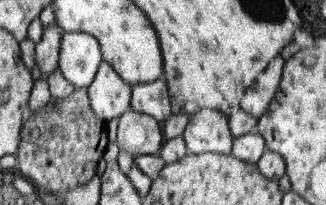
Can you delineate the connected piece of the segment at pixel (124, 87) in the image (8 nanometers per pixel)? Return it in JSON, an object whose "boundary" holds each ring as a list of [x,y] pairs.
{"boundary":[[[105,61],[99,65],[88,98],[94,114],[105,122],[121,117],[130,109],[132,85],[126,83]]]}

